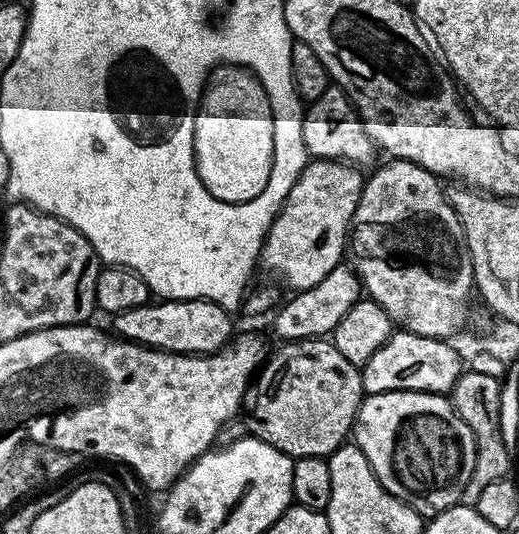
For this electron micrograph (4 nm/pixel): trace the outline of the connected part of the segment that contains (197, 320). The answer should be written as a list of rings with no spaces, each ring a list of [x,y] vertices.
[[[186,298],[150,302],[114,315],[112,322],[114,333],[124,341],[176,354],[212,354],[230,343],[234,335],[231,318],[232,313],[215,301]]]

